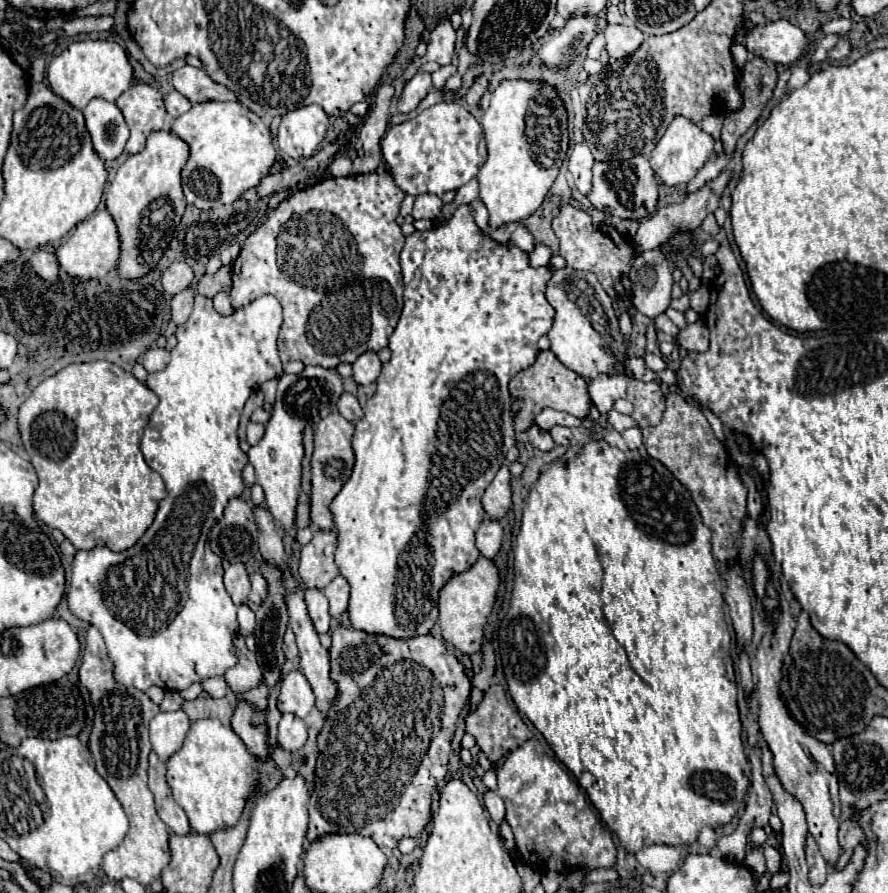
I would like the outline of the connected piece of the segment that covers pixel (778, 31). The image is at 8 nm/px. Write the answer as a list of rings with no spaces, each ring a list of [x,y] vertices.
[[[787,20],[755,26],[751,32],[745,32],[743,44],[751,54],[779,64],[793,64],[809,50],[807,34]]]

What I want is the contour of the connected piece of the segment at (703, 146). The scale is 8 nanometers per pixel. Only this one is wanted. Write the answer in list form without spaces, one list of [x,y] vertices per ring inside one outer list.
[[[675,116],[661,140],[657,142],[655,150],[651,152],[651,168],[657,172],[663,184],[667,186],[679,186],[687,184],[691,178],[695,178],[697,170],[707,162],[707,158],[713,152],[713,136],[703,132],[695,122],[691,122],[685,116]]]

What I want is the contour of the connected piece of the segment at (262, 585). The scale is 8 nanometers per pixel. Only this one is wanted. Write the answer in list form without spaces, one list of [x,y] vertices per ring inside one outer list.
[[[251,574],[249,576],[251,578],[251,594],[249,594],[249,598],[247,598],[247,606],[255,612],[259,606],[261,606],[261,602],[265,600],[265,594],[267,594],[267,582],[265,582],[265,578],[261,576],[261,574]]]

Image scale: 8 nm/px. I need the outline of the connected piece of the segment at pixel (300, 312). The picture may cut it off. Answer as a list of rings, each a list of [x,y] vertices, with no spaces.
[[[353,174],[329,178],[305,188],[283,200],[267,222],[261,224],[243,244],[239,258],[233,262],[231,306],[243,308],[251,300],[273,294],[283,306],[283,324],[279,330],[279,356],[287,364],[301,360],[321,368],[335,368],[341,362],[353,364],[363,352],[379,352],[387,346],[403,308],[403,276],[399,254],[405,236],[395,222],[405,192],[397,188],[391,174]]]

